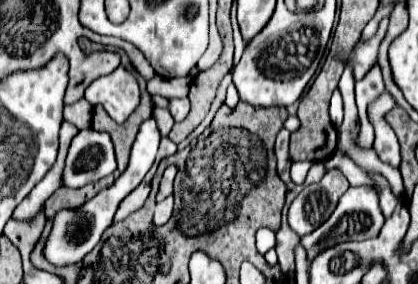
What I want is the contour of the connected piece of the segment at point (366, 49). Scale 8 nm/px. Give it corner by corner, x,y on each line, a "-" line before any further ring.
389,17
381,19
379,31
369,43
355,47
353,53
347,57
347,63
353,63
353,67
355,67
355,79
363,79
363,75
367,75
367,71
371,71
371,67
377,65
379,45
387,33
387,27
389,27

